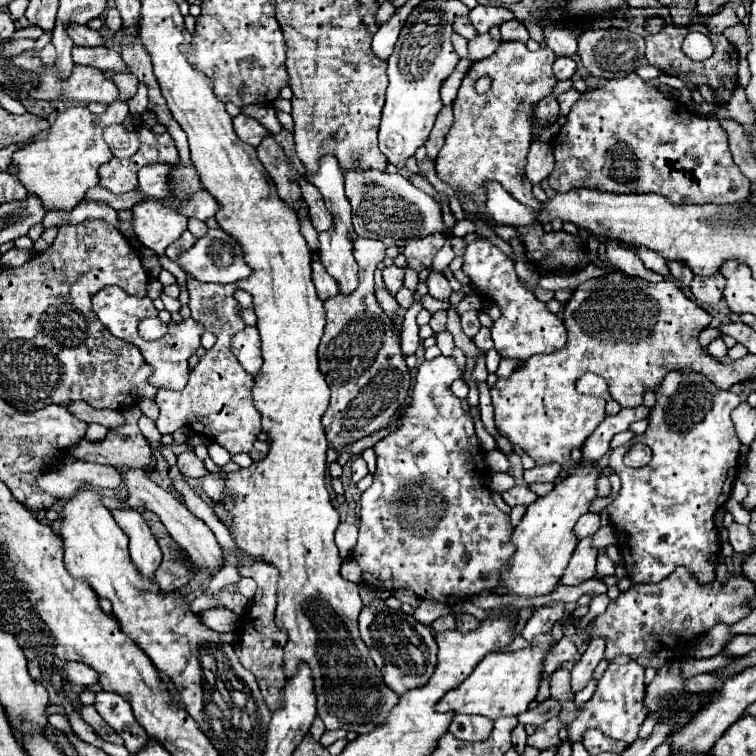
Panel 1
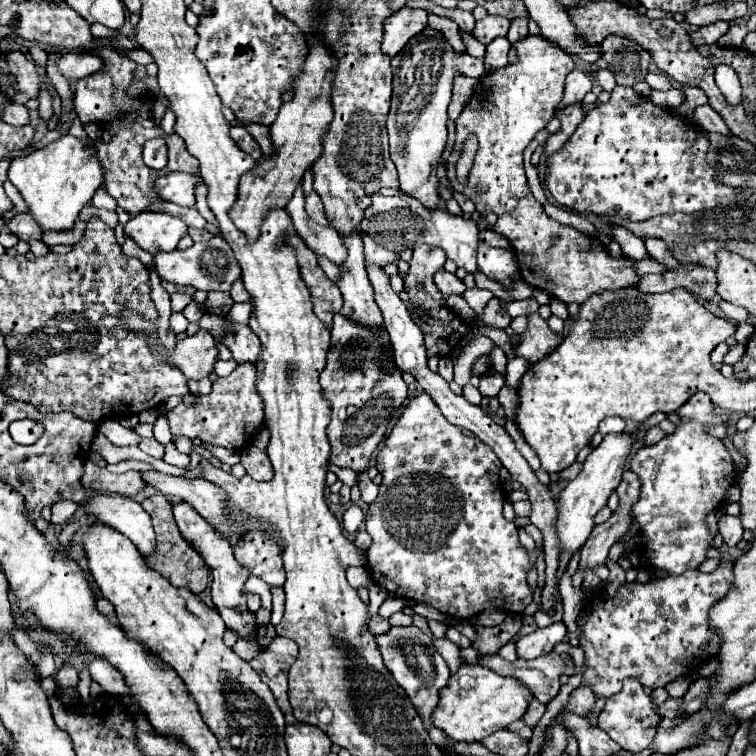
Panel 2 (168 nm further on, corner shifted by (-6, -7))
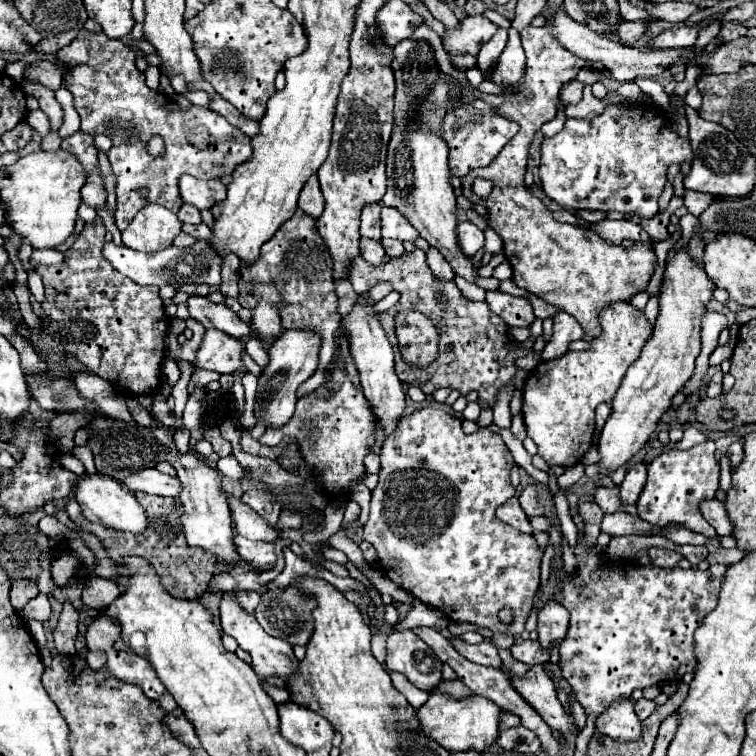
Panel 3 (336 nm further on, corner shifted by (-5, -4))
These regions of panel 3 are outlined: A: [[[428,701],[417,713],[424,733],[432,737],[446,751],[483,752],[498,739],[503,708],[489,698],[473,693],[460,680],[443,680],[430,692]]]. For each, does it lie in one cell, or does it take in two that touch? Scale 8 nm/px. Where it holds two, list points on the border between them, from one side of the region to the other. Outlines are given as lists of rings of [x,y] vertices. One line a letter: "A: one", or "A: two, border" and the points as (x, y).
A: two, border (432, 692), (445, 692), (452, 696), (463, 696), (473, 693)

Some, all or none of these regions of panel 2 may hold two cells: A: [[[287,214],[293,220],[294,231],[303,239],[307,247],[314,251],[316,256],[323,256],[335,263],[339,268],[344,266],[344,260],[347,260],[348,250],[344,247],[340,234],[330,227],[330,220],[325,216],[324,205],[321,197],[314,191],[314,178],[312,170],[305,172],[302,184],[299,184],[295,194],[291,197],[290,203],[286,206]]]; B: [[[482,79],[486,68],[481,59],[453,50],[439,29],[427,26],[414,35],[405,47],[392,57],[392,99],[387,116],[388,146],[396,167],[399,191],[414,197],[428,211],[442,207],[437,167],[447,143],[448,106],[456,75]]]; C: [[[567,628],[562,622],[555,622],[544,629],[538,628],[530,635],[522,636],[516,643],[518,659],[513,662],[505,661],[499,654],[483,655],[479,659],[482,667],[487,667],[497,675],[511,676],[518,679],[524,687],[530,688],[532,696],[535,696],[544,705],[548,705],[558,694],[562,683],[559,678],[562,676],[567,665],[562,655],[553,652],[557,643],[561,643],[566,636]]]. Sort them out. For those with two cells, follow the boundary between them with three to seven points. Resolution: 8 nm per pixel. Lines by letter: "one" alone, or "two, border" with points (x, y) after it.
A: two, border (302, 184), (304, 211), (318, 224), (329, 226)
B: one
C: two, border (552, 652), (532, 659), (518, 659)

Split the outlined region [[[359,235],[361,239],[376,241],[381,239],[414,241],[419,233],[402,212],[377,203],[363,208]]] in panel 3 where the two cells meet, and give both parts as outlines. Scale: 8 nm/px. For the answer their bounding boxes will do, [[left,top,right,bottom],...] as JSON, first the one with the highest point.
[[359,203,382,241],[380,204,419,241]]

